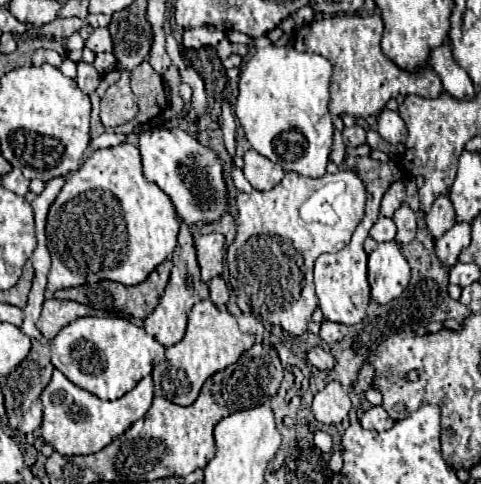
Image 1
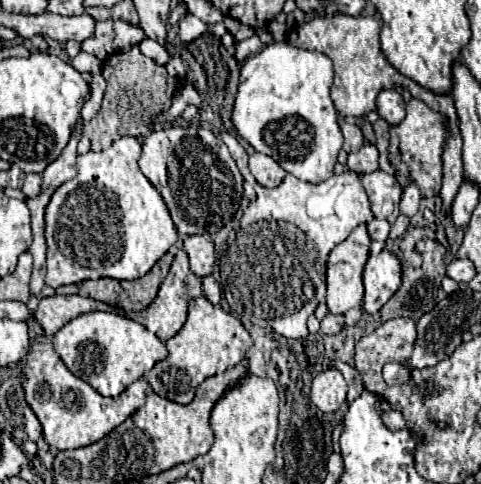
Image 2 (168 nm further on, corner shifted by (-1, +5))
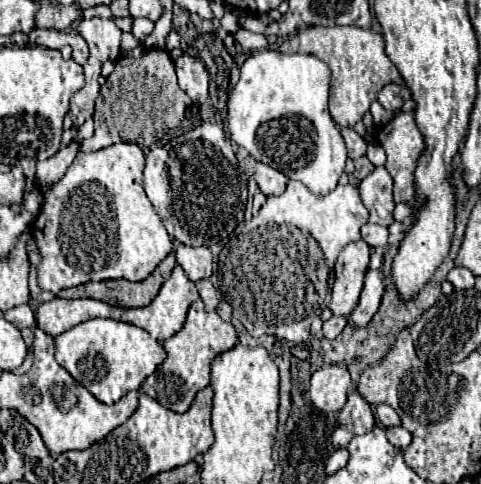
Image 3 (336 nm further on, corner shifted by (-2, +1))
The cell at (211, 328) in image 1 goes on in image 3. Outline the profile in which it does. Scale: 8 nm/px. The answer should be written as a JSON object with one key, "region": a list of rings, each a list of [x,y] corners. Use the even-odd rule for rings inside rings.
{"region":[[[197,300],[189,308],[185,326],[163,344],[167,358],[143,382],[141,390],[147,396],[155,398],[161,406],[165,406],[173,412],[185,412],[191,406],[195,394],[209,384],[209,370],[211,370],[215,356],[235,348],[235,344],[237,344],[237,332],[233,328],[233,324],[223,322],[217,312],[205,312],[203,302]]]}

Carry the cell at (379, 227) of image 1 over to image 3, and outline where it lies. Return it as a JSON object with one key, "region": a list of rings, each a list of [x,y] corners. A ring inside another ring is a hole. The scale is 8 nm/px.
{"region":[[[365,224],[361,228],[361,238],[371,246],[371,248],[387,248],[387,226],[379,226],[379,224]]]}

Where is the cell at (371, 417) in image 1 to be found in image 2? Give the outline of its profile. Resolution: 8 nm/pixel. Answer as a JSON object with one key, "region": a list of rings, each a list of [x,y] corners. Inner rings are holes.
{"region":[[[396,410],[382,412],[382,422],[384,422],[386,428],[390,428],[390,430],[402,430],[402,428],[406,428],[406,422],[404,422],[402,414],[396,412]]]}

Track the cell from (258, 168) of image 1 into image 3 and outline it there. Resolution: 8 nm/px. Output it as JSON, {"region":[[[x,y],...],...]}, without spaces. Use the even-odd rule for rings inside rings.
{"region":[[[257,162],[253,176],[255,176],[255,180],[257,180],[257,184],[259,184],[259,188],[265,196],[283,194],[285,186],[287,186],[287,180],[289,180],[285,174],[281,174],[279,170],[275,170],[275,168],[271,168],[263,162]]]}

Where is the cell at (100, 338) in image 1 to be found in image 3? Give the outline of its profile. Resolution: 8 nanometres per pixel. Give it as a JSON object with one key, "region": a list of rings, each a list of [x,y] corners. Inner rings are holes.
{"region":[[[111,318],[81,322],[55,338],[55,360],[103,404],[113,404],[129,390],[139,390],[165,356],[163,346],[143,328]]]}

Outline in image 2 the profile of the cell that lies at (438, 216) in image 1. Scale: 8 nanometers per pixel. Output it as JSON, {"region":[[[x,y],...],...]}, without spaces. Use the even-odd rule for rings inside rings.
{"region":[[[336,14],[336,16],[326,16],[326,18],[314,18],[294,30],[290,30],[288,34],[288,44],[304,48],[304,50],[318,50],[322,54],[326,54],[332,62],[334,62],[334,84],[332,84],[332,102],[338,110],[340,116],[344,118],[358,118],[358,116],[366,116],[370,110],[376,110],[376,96],[380,90],[388,90],[388,88],[406,88],[414,98],[422,100],[428,108],[440,112],[446,118],[446,128],[448,128],[448,136],[446,136],[446,144],[444,144],[444,152],[442,152],[442,162],[444,162],[444,184],[440,190],[444,208],[450,210],[452,200],[464,180],[462,176],[462,136],[460,136],[460,128],[458,128],[458,114],[454,108],[454,100],[452,96],[444,94],[434,94],[422,86],[418,86],[414,80],[402,76],[382,54],[380,50],[380,28],[382,28],[382,20],[376,16],[346,16],[346,14]]]}

